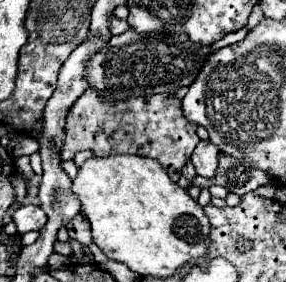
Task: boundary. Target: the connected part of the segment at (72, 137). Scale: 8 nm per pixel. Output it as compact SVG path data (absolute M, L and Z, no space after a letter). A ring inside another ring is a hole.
M87 89L67 113L61 159L73 159L73 155L83 149L91 149L97 157L113 153L145 155L157 159L171 181L177 183L183 165L191 159L191 153L199 143L195 131L197 125L189 123L181 111L181 99L171 93L127 99L121 103L103 103L95 89Z

